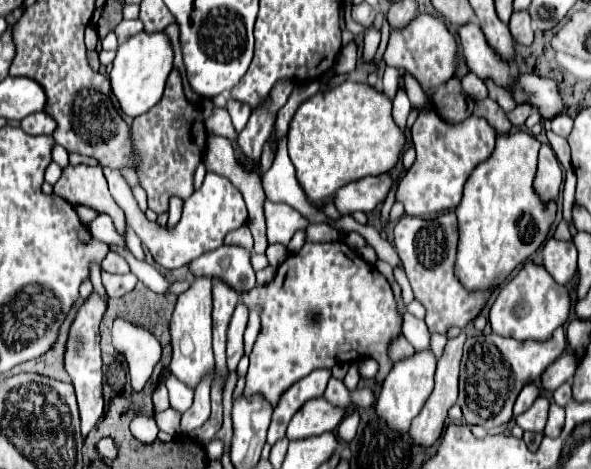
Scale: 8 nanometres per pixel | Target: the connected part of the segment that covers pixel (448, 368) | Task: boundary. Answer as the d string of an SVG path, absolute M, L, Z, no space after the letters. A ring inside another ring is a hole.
M459 335L459 337L453 337L447 341L445 351L443 351L441 359L437 361L439 373L435 371L435 389L429 395L429 399L427 399L425 407L421 409L421 413L417 415L417 419L413 419L409 435L411 435L413 443L417 443L421 447L431 447L441 437L443 427L445 427L445 419L447 419L447 411L457 401L457 377L459 377L459 367L461 367L461 357L463 357L463 343L465 343L465 335Z

